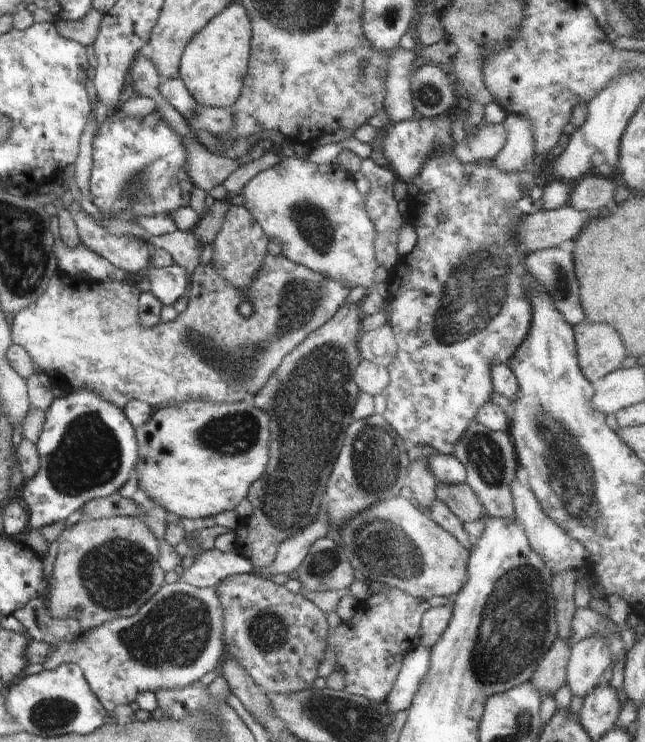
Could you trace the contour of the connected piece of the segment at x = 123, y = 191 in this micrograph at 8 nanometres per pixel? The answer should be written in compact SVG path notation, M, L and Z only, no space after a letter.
M117 110L113 114L109 114L104 120L101 126L98 126L99 130L96 130L92 138L92 160L93 167L91 170L90 177L90 198L92 198L92 203L103 210L105 213L109 214L110 219L118 219L120 221L132 222L134 224L140 224L138 220L142 217L152 217L159 214L168 214L171 215L176 208L188 206L190 204L190 192L194 188L194 184L190 182L190 178L186 176L186 148L182 144L182 138L180 134L176 134L162 118L158 112L152 112L144 118L130 118L130 114L124 114L122 110Z

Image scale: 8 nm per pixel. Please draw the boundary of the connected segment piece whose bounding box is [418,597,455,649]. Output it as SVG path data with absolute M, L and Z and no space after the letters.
M451 597L447 599L448 602L446 604L439 605L438 607L429 607L422 616L421 625L419 626L418 643L424 646L424 648L431 649L438 642L440 634L448 626L453 613L455 598Z

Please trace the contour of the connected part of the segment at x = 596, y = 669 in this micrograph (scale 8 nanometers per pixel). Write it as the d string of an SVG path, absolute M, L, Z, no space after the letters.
M600 634L571 643L565 684L574 696L584 698L602 683L602 672L612 663L608 640Z

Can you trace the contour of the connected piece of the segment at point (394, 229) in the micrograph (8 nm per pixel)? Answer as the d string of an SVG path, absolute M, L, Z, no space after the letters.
M370 157L361 159L361 171L370 182L370 190L366 195L365 209L368 218L374 225L376 231L374 238L374 258L380 266L386 266L388 270L393 268L399 260L398 238L400 230L408 222L412 224L413 218L407 220L401 215L398 201L394 196L394 187L397 177L390 167L382 167L376 164Z

